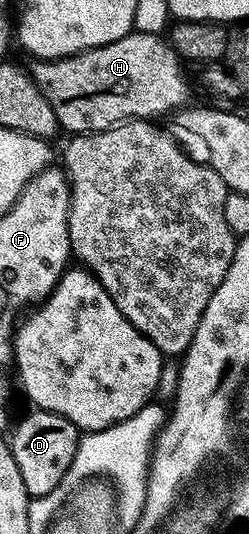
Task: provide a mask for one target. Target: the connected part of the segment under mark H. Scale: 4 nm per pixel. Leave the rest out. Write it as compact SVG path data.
M137 30L130 32L126 36L122 36L118 40L114 40L110 44L102 44L95 46L89 50L79 50L77 54L67 54L64 58L54 58L51 60L36 60L30 66L30 73L32 78L38 84L38 88L42 92L42 96L46 96L46 100L50 100L50 104L54 108L54 116L58 116L60 121L61 131L67 132L69 135L73 134L92 134L96 130L108 130L112 126L119 126L121 122L127 122L134 118L143 118L145 120L159 119L159 114L171 115L173 112L181 109L189 101L188 98L188 82L184 79L184 70L182 59L167 41L164 42L159 33L149 32L146 30Z

